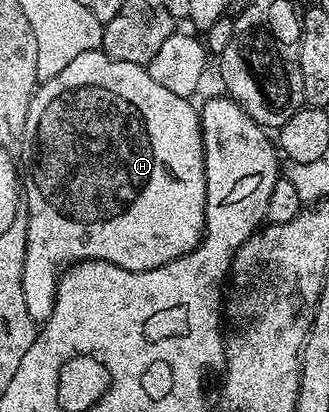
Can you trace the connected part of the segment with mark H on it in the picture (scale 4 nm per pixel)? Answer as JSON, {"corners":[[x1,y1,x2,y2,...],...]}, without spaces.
{"corners":[[87,49,83,55,71,59,71,63,67,63,67,67,63,67,55,79,38,84,27,107,25,129,21,133,21,145,24,148,19,153,19,177,25,180,23,208,27,214,26,257,21,262,21,304,27,307,30,322,43,323,49,318,53,310,53,298,57,296,57,278,74,259,110,261,127,271,138,273,163,267,163,263,171,263,187,255,200,243,205,235,205,160,201,120,195,105,193,109,193,103,190,98,174,95,172,91,167,91,167,87,155,83,146,66,116,61,104,51,95,49]]}

